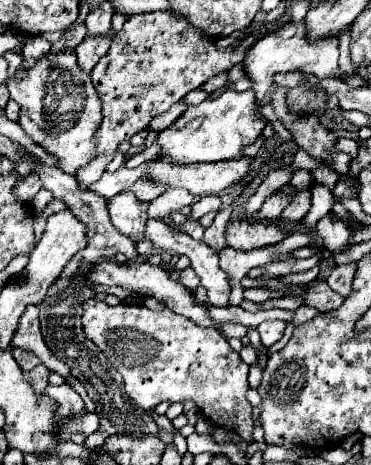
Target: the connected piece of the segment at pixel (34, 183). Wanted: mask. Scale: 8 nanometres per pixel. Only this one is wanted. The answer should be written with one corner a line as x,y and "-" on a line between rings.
30,174
26,178
20,180
20,184
16,186
16,196
20,196
24,202
32,202
36,192
42,188
42,182
36,174

